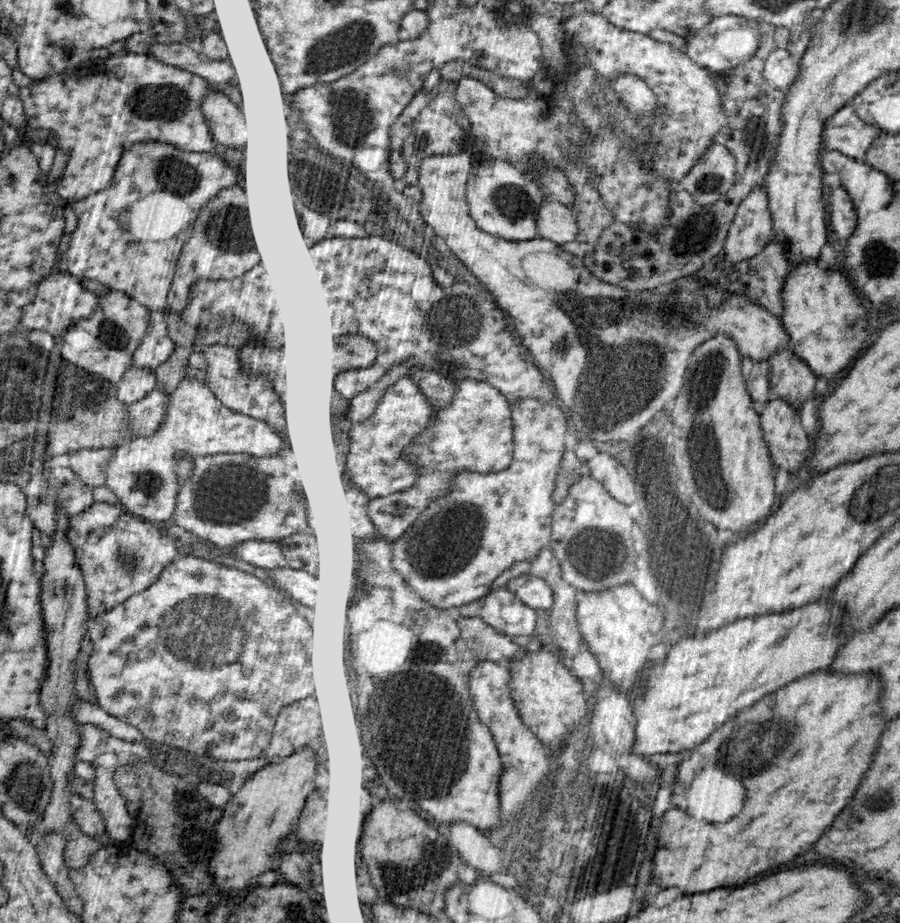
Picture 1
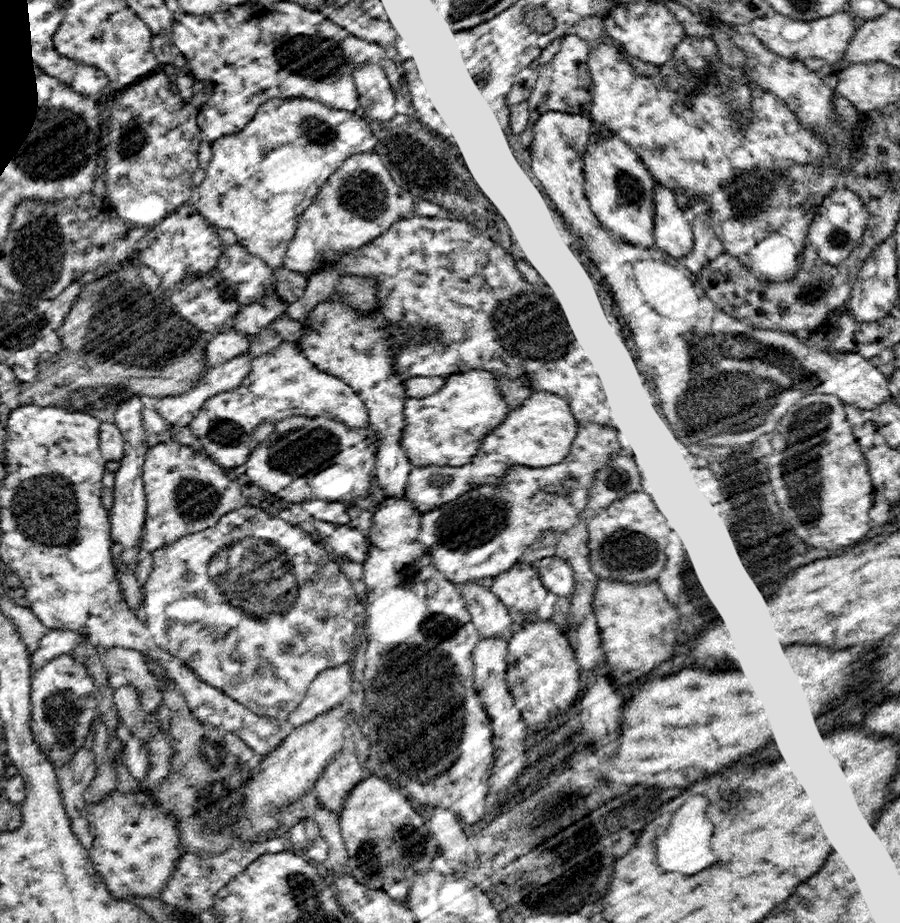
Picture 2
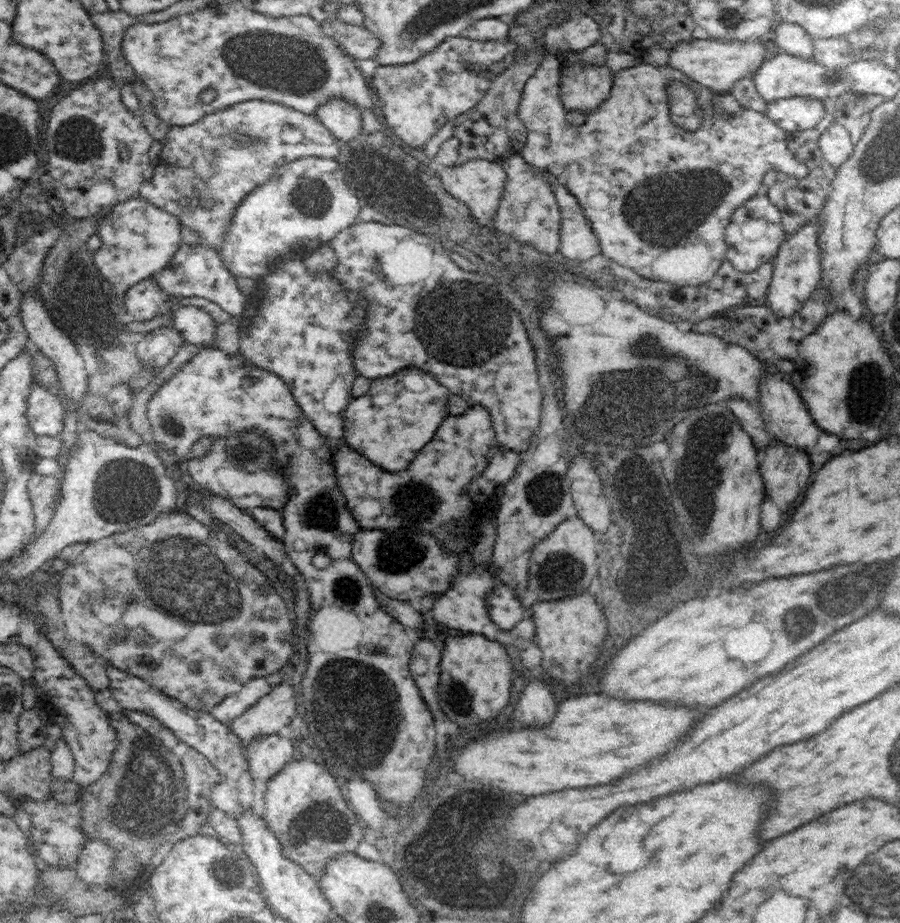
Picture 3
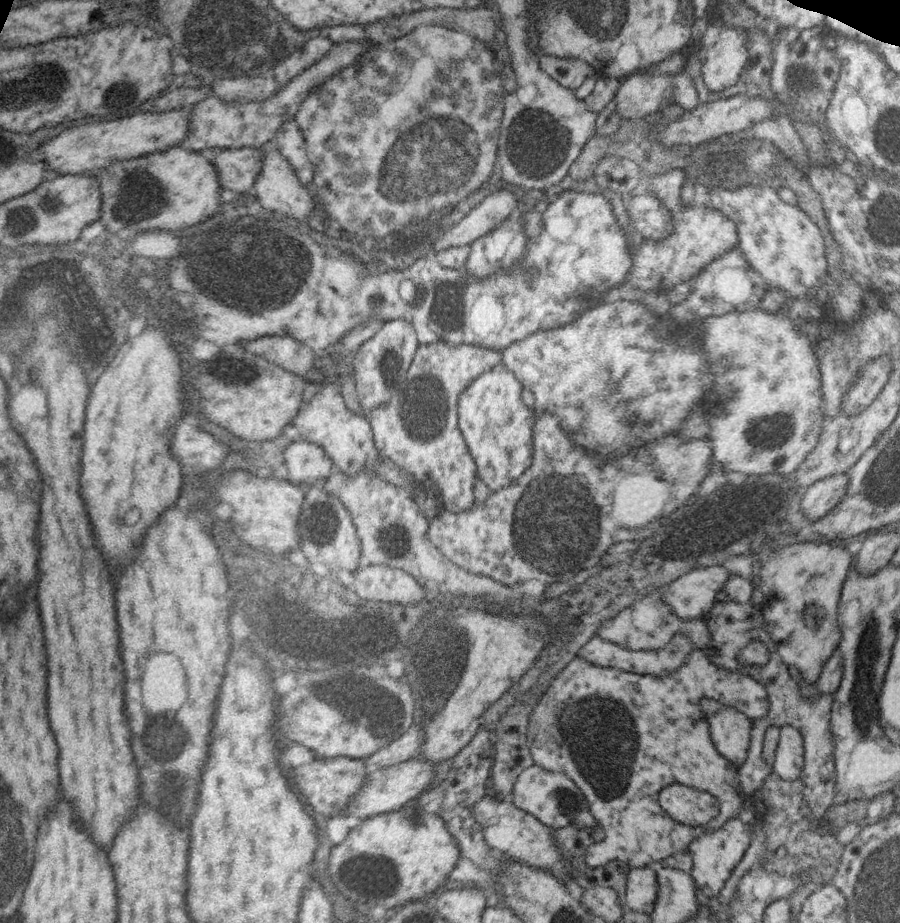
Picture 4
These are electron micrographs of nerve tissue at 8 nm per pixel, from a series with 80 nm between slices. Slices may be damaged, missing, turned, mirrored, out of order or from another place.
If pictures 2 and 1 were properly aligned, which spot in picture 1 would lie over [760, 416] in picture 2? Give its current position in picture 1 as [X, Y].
[658, 382]

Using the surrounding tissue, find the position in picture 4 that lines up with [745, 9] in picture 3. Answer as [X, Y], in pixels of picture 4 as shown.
[751, 916]

